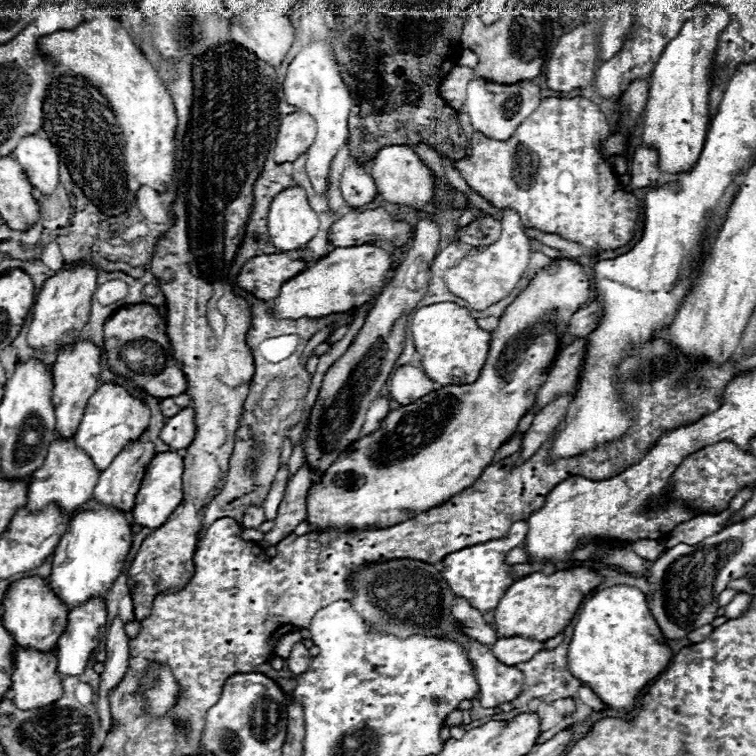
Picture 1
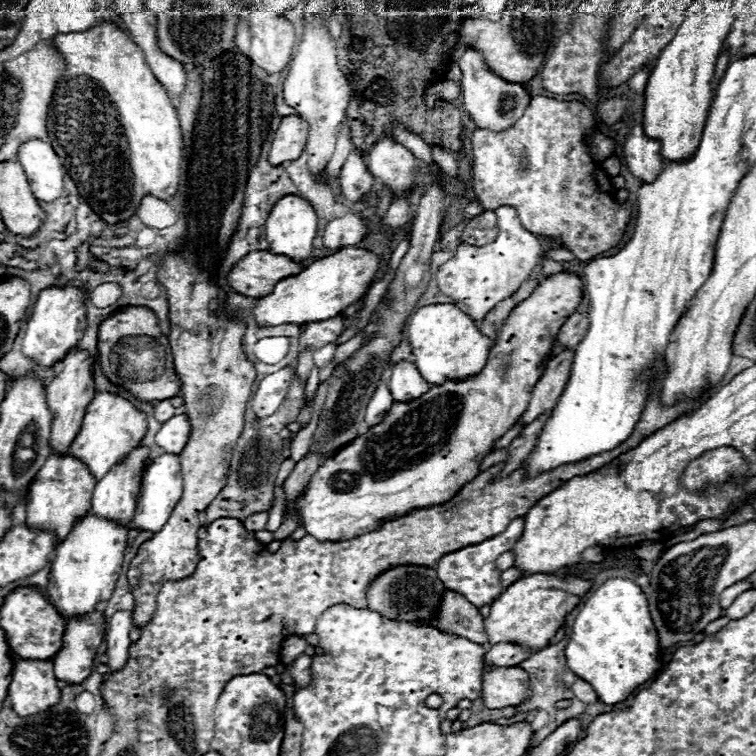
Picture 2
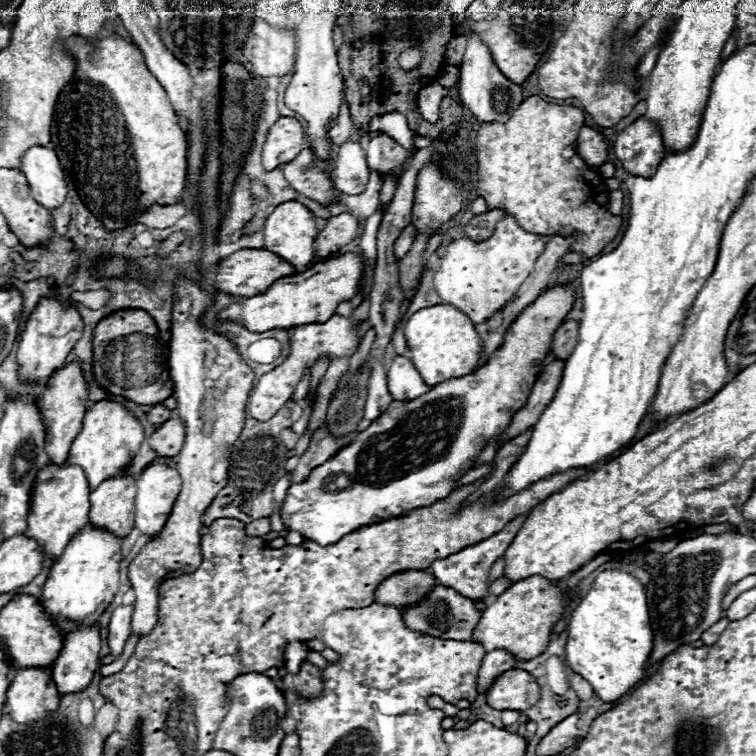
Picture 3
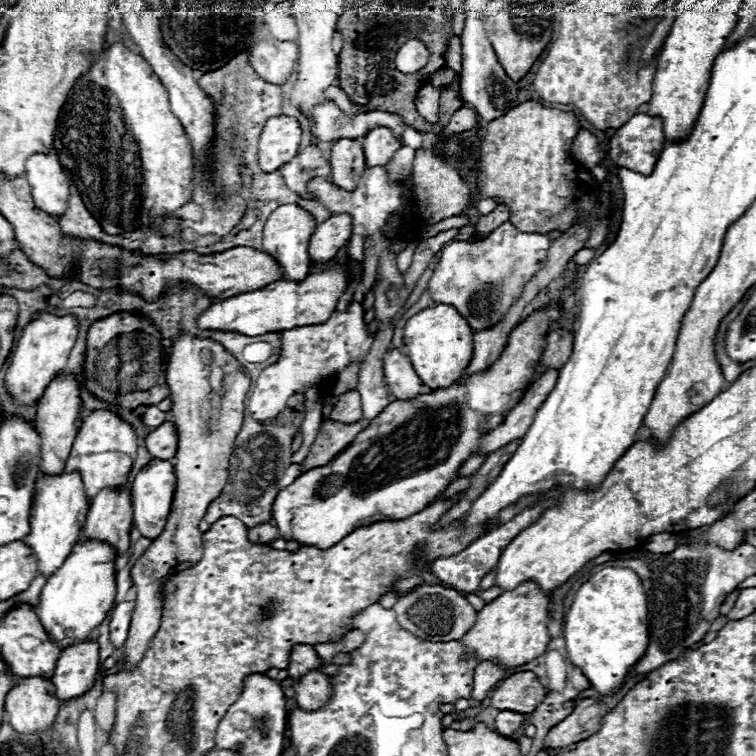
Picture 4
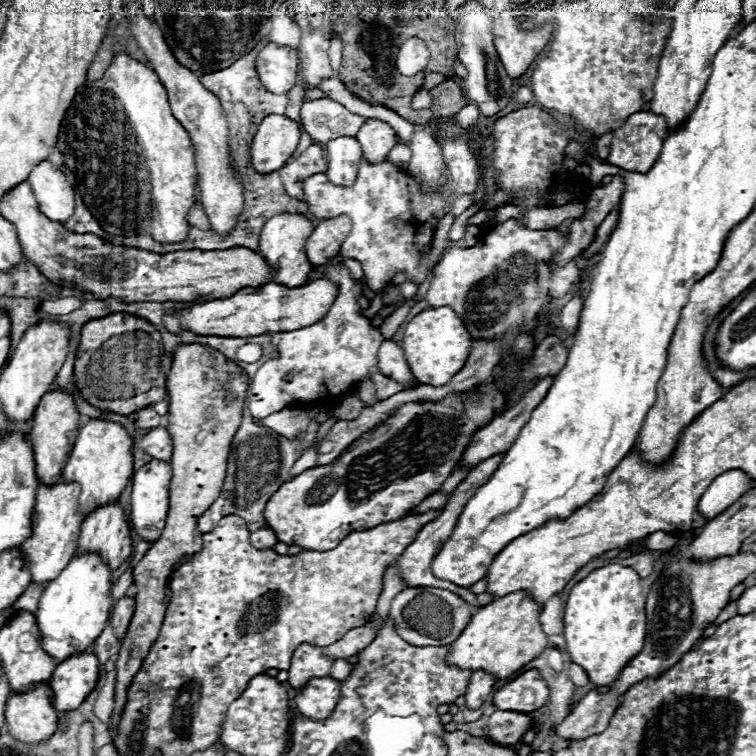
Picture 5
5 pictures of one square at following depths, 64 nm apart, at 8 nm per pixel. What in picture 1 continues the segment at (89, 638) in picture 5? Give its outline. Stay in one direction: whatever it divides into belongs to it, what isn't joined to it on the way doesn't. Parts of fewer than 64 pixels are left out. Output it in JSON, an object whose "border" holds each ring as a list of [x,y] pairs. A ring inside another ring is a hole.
{"border":[[[90,498],[70,518],[62,540],[54,550],[50,588],[64,604],[68,604],[68,608],[76,608],[80,602],[92,596],[106,596],[112,582],[124,568],[132,546],[132,536],[132,522],[128,520],[126,512],[118,512],[118,508],[98,504],[98,500]]]}

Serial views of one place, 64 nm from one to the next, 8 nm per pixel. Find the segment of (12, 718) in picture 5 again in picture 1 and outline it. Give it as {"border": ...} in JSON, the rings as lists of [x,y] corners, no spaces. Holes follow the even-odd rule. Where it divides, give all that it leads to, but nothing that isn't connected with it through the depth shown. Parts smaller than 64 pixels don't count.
{"border":[[[18,648],[16,654],[14,654],[14,672],[12,672],[10,694],[12,694],[14,704],[20,710],[44,708],[44,706],[56,702],[62,696],[56,648],[48,650],[48,652],[40,652],[40,650],[34,650],[34,648]]]}

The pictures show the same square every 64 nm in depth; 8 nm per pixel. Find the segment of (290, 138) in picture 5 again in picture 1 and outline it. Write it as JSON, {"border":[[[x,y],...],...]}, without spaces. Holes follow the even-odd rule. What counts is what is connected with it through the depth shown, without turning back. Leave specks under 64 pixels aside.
{"border":[[[294,112],[282,118],[276,146],[274,146],[274,162],[294,162],[300,154],[304,154],[316,136],[316,124],[312,116],[306,112]]]}

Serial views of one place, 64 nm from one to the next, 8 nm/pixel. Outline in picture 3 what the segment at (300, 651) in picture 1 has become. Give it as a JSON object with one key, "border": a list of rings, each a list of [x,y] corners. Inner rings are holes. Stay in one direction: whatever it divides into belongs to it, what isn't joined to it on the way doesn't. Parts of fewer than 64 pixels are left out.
{"border":[[[310,662],[302,664],[302,668],[294,674],[294,688],[302,698],[314,698],[320,694],[322,690],[322,682],[320,682],[320,674],[318,668]]]}

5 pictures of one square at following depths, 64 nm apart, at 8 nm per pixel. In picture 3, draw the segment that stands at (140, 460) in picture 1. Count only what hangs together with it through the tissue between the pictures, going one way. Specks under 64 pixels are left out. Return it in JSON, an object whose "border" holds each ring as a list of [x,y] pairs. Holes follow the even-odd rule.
{"border":[[[128,472],[104,480],[90,494],[90,524],[126,538],[134,528],[136,480]]]}

